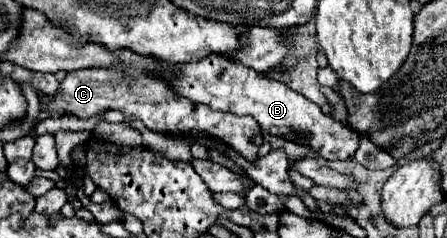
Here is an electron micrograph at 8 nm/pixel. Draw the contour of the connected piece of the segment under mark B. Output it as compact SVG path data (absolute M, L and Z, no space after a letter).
M209 55L207 59L195 63L183 63L175 67L177 67L177 75L171 79L173 91L195 103L203 103L203 105L207 103L213 109L229 111L235 115L251 115L257 119L263 131L295 141L299 145L309 145L325 159L347 161L355 155L359 147L361 135L353 131L349 125L343 125L333 117L323 115L321 109L315 103L307 101L303 95L291 91L279 81L269 79L263 73L251 71L241 63L221 59L219 55Z

